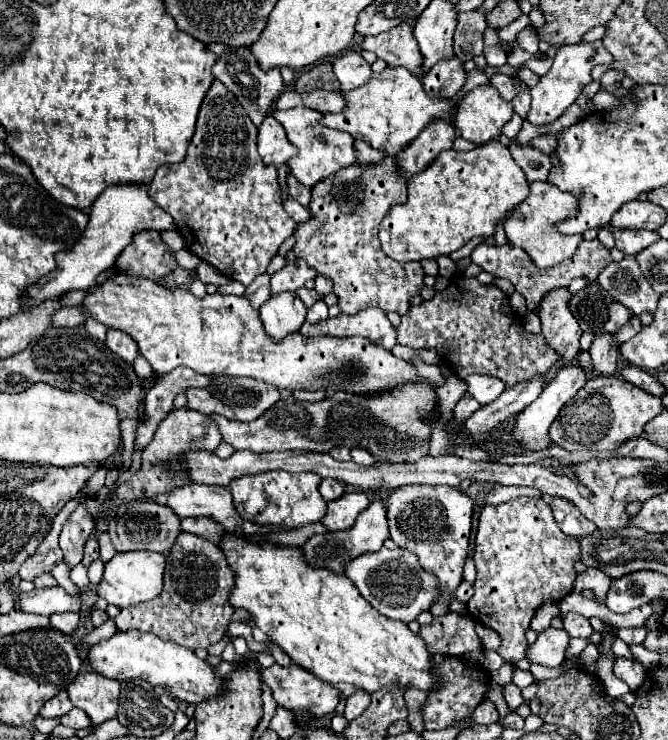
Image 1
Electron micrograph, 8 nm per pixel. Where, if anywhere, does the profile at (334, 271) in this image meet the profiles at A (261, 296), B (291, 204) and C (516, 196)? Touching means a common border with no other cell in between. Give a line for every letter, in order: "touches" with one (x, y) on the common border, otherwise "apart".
A: apart
B: touches (305, 220)
C: touches (378, 231)

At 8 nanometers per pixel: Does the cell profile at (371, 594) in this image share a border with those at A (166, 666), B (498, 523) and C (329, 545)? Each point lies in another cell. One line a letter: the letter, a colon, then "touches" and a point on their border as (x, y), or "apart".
A: apart
B: apart
C: touches (359, 555)

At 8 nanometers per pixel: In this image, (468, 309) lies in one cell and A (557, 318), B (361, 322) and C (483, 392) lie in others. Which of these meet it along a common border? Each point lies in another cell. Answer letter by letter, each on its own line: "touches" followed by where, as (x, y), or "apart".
A: touches (551, 347)
B: touches (396, 336)
C: touches (488, 374)

